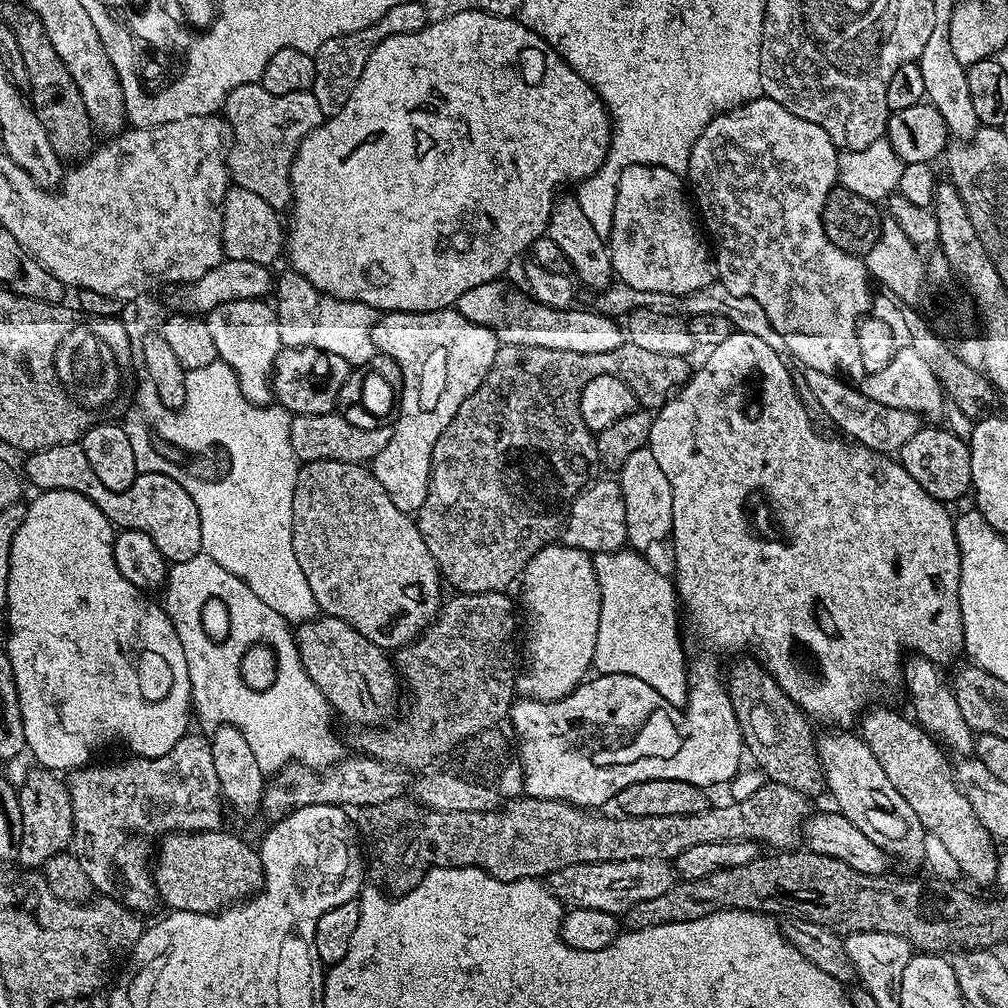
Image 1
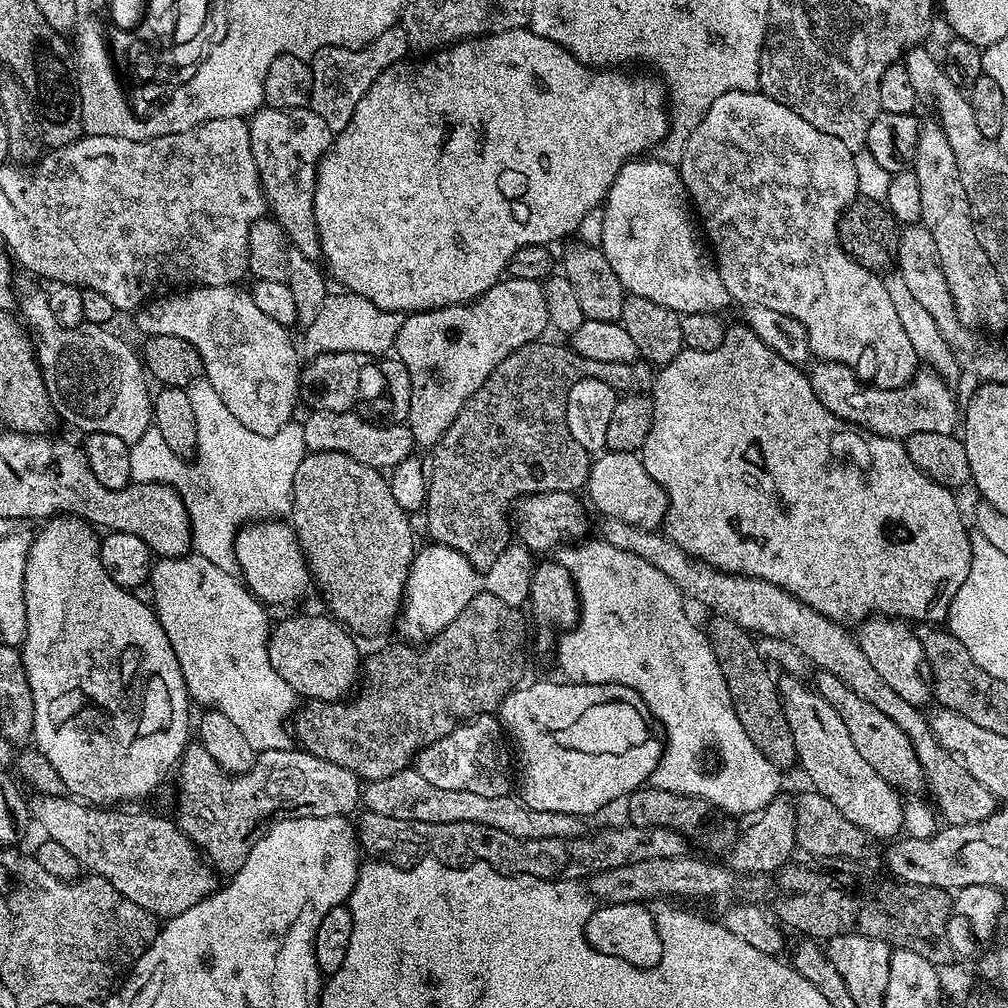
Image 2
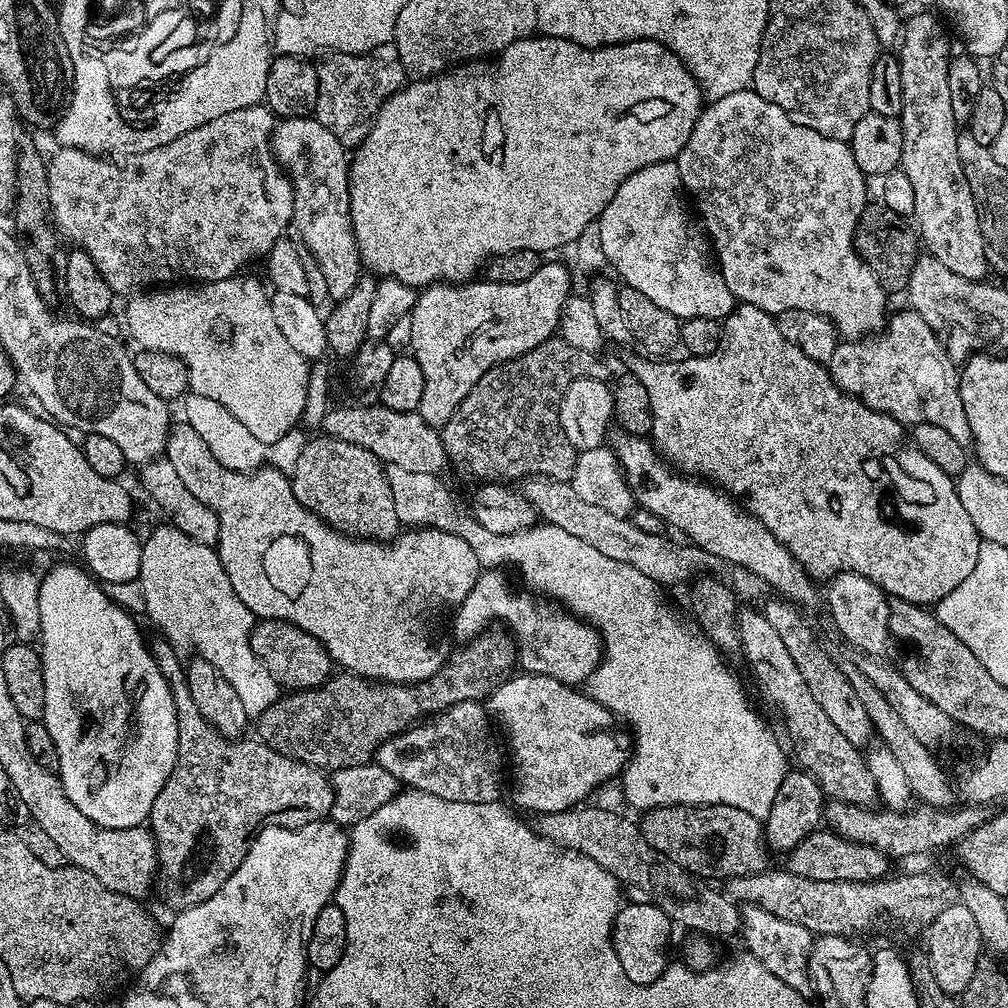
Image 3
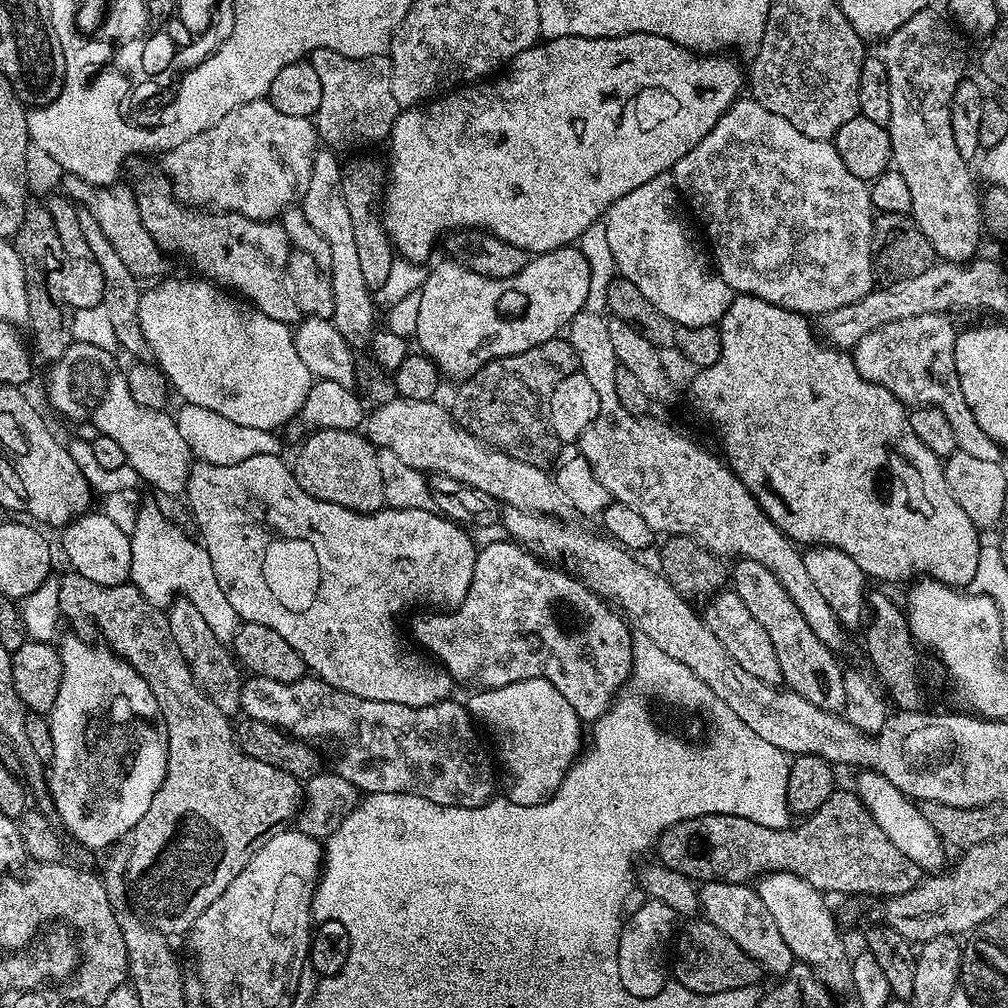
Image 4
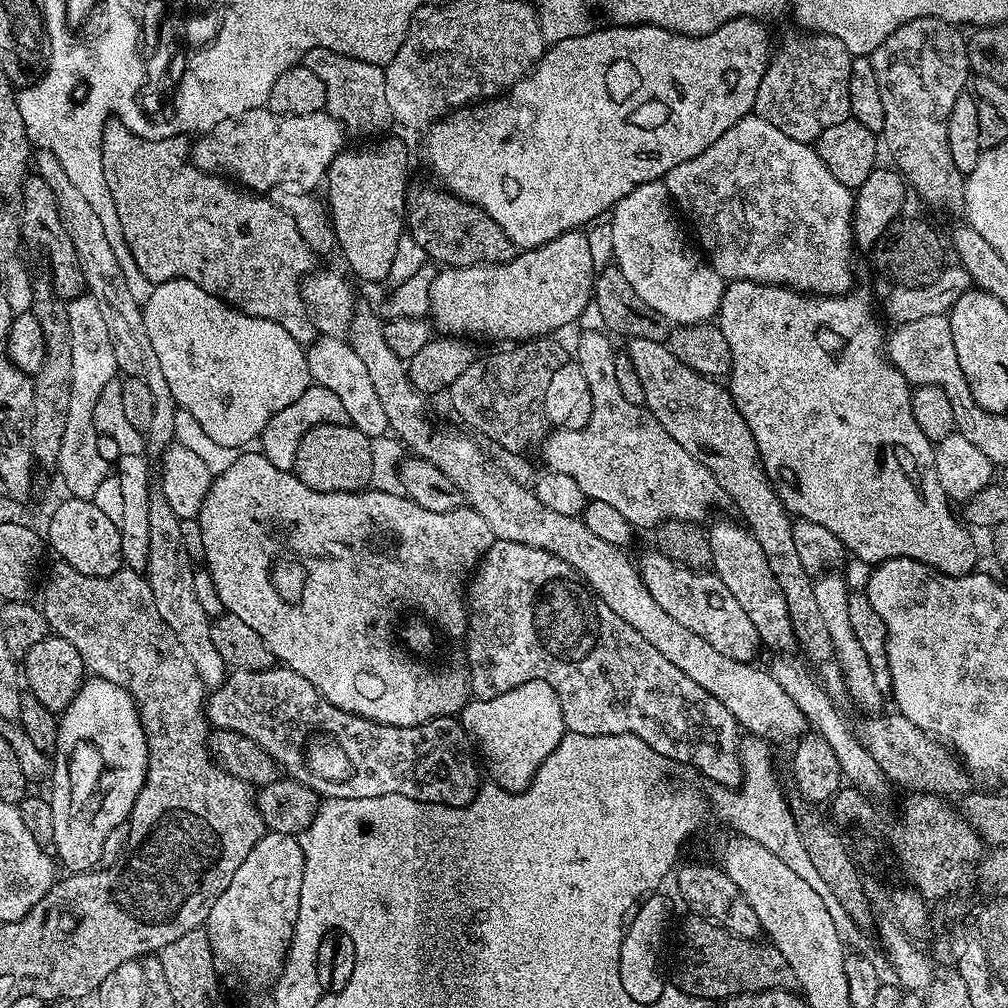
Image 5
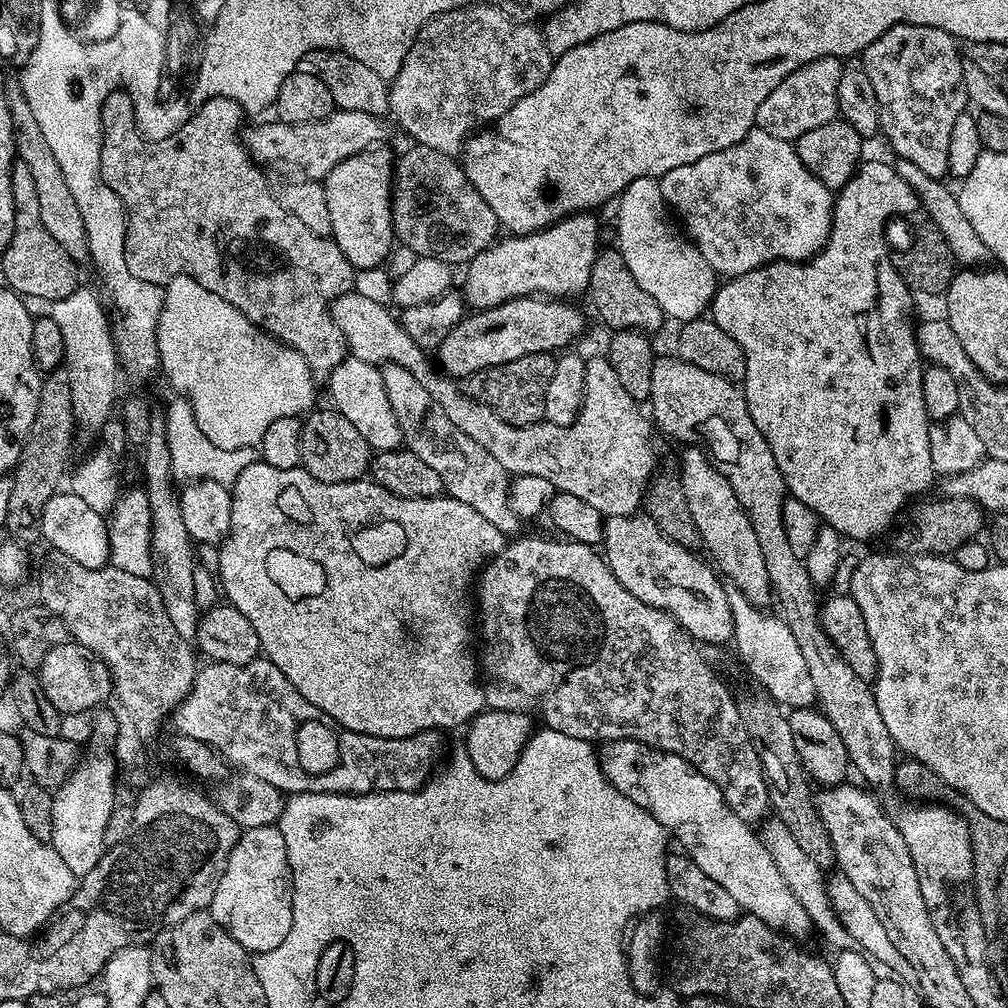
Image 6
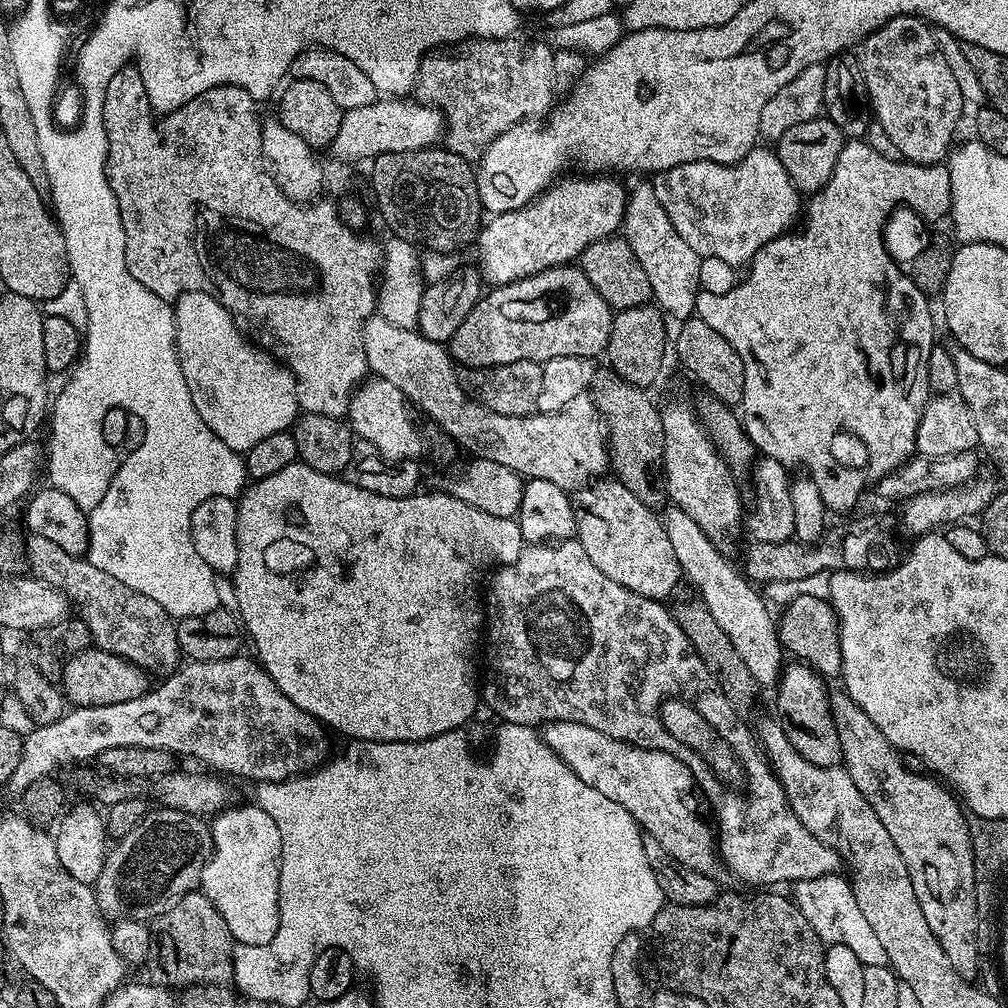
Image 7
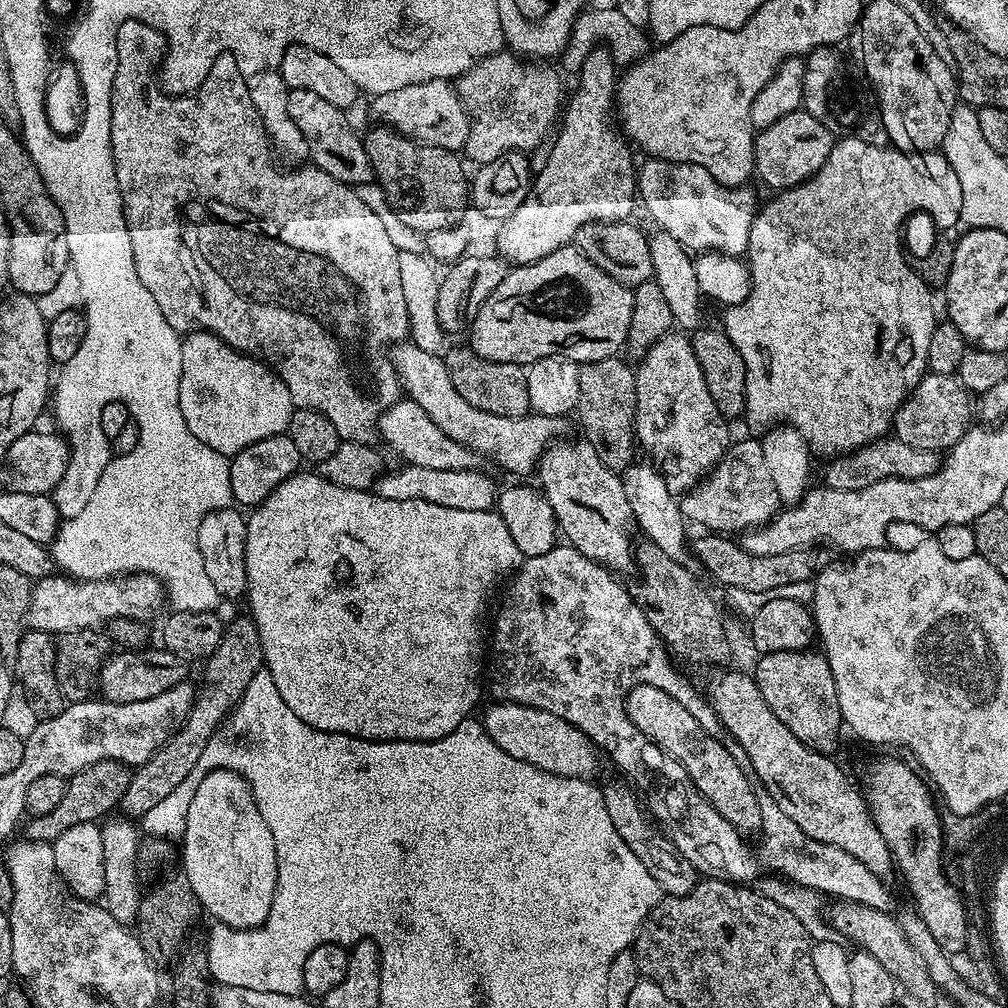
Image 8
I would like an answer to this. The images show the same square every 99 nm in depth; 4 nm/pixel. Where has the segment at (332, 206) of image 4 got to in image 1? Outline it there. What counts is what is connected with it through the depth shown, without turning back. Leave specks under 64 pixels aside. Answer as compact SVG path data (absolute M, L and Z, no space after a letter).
M260 83L238 86L228 96L222 109L234 145L228 150L228 171L235 187L258 194L277 210L292 203L292 160L298 146L316 127L323 124L326 114L318 106L318 98L309 90L298 94L270 94Z

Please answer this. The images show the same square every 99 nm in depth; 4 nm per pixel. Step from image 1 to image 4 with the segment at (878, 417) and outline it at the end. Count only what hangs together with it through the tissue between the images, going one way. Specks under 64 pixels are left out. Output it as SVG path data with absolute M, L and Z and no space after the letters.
M935 312L934 314L918 314L916 318L902 318L898 322L886 322L886 326L878 326L878 330L870 330L864 338L851 349L850 355L858 374L878 386L886 386L894 398L898 398L905 406L919 406L929 404L942 414L954 426L956 446L959 451L970 454L974 458L982 458L982 462L1001 463L1001 445L995 444L990 434L985 434L982 426L974 418L970 406L966 406L966 397L962 394L962 386L958 382L958 370L954 366L954 342L958 335L957 329L952 329L952 324L947 315Z

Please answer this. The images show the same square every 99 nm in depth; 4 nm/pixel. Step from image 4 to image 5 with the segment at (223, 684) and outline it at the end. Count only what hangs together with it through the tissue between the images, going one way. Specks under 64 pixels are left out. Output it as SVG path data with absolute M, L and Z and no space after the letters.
M159 490L148 493L148 509L150 510L150 546L148 547L148 566L146 579L154 594L154 606L158 606L158 614L162 614L162 622L174 630L174 638L182 642L182 650L190 662L194 662L194 670L202 678L205 689L216 689L230 671L228 663L218 654L212 641L212 620L202 610L202 602L198 602L198 594L194 594L194 578L196 572L192 568L192 560L188 557L188 548L184 545L185 525L170 510L170 502Z

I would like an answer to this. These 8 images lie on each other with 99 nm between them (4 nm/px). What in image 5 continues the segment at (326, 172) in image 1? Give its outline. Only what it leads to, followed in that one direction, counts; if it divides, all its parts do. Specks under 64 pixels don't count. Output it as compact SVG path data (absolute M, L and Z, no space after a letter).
M739 16L714 30L709 36L683 36L653 24L629 24L627 26L600 26L595 32L587 32L578 38L566 38L562 42L551 45L545 51L531 72L515 84L507 92L493 96L490 100L481 100L455 112L449 112L443 120L436 121L427 129L428 137L424 140L424 156L432 167L437 181L458 198L478 206L502 230L506 230L506 238L514 242L517 249L537 248L567 232L574 232L599 221L603 214L611 213L630 190L638 190L646 182L663 181L664 175L674 166L702 154L706 146L714 146L734 122L749 115L755 109L758 98L758 86L762 86L762 76L768 69L774 51L774 40L768 33L763 19L751 16Z

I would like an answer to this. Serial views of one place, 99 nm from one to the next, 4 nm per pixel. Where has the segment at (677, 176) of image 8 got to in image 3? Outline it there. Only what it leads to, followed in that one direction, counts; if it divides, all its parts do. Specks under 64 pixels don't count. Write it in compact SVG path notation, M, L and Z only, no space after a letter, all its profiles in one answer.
M749 90L726 94L722 98L711 101L701 111L694 130L690 130L690 138L686 138L686 146L682 146L675 161L678 174L684 183L685 193L690 197L698 213L699 223L711 243L716 263L720 265L722 278L726 278L726 286L730 286L739 303L758 306L762 311L773 314L786 310L810 310L814 314L831 320L837 333L844 340L858 340L871 336L885 327L886 317L890 312L889 293L885 292L884 287L878 282L874 270L870 270L870 266L866 266L864 259L856 253L856 227L870 203L869 181L858 166L858 162L854 162L852 149L845 141L826 138L826 134L818 134L818 130L810 130L810 126L798 126L798 122L791 120L786 110L782 110L782 106L774 106L774 102L766 102L766 98Z

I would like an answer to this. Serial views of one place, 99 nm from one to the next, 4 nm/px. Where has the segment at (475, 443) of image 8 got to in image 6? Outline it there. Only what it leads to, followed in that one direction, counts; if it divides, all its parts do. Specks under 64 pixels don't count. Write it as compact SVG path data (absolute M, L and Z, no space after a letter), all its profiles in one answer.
M355 290L344 292L332 301L332 321L338 330L342 330L351 359L377 366L397 364L410 370L410 374L430 390L430 398L442 406L442 414L446 414L462 434L474 438L474 442L478 442L478 446L482 446L482 450L486 450L486 454L494 457L513 477L546 478L556 492L582 498L604 518L630 516L641 507L644 491L657 471L656 440L652 437L654 424L645 409L644 412L640 409L643 407L638 401L626 394L607 355L589 355L585 359L586 386L582 410L570 426L547 422L508 424L498 418L490 406L464 395L461 385L453 377L437 370L429 353L406 334L399 319L391 316L388 310L385 305Z

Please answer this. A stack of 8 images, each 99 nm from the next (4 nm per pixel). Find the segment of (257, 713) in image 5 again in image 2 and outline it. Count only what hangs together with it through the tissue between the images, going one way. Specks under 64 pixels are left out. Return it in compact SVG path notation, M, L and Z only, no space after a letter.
M495 715L476 716L452 733L426 746L416 755L414 767L422 778L442 790L474 790L486 798L509 795L514 788L514 756L506 733Z

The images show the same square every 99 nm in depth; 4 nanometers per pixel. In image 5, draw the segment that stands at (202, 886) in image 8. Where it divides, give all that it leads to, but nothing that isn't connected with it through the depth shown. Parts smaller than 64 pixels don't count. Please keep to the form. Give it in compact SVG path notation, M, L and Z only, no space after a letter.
M265 831L258 843L250 850L250 854L246 854L242 866L234 870L230 886L226 886L226 890L218 894L218 902L214 902L208 915L206 925L208 941L221 965L229 964L244 980L271 981L279 975L298 917L303 869L304 851L299 839L295 835Z

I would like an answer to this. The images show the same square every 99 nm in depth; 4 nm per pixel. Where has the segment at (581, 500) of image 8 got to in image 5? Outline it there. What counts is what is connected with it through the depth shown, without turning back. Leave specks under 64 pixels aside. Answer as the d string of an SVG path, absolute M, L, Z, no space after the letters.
M659 550L651 551L638 560L640 577L646 590L650 590L650 598L654 598L654 602L658 602L658 606L662 606L662 610L666 610L666 614L670 614L670 618L682 622L682 626L686 626L686 630L694 630L694 634L698 634L698 638L706 638L706 642L710 642L710 646L714 646L714 650L718 650L718 654L726 654L726 658L734 658L743 664L753 663L757 659L756 651L761 651L762 648L758 630L754 630L754 622L750 622L746 610L742 610L742 605L734 599L734 594L730 594L730 590L726 590L726 586L722 586L720 579L711 571L688 568L685 564L671 560L669 556L662 554Z

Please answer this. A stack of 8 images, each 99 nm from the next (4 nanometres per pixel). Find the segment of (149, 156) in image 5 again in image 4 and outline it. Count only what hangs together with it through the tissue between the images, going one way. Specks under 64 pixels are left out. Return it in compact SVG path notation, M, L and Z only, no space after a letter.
M163 174L146 177L140 185L135 185L134 191L142 226L146 226L150 238L154 238L154 242L161 252L165 254L181 252L200 271L197 273L201 277L207 278L211 283L225 290L239 294L252 307L257 308L262 314L266 314L266 318L274 318L274 322L292 326L301 319L300 307L296 304L286 279L290 245L286 238L286 230L279 222L276 220L251 220L237 212L197 210L187 204L182 204L172 193L172 183Z

